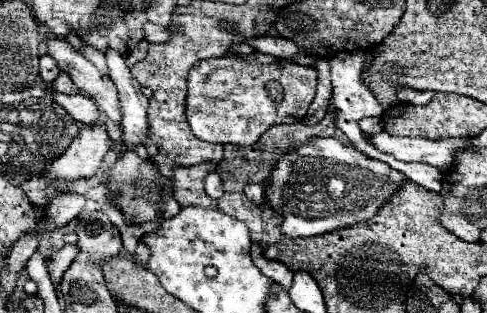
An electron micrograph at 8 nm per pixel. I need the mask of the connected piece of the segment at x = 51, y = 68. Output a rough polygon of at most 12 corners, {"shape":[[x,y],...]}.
{"shape":[[50,55],[40,57],[40,77],[52,83],[58,75],[56,61]]}

